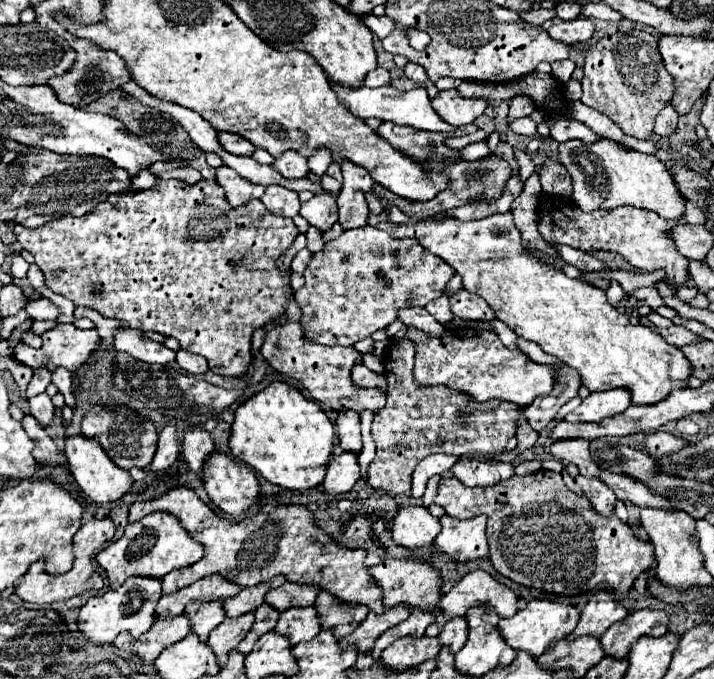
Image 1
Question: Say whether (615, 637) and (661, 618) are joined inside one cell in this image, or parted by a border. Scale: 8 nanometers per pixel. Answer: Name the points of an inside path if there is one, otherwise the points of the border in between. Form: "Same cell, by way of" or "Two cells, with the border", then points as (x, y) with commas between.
Same cell, by way of (636, 628)

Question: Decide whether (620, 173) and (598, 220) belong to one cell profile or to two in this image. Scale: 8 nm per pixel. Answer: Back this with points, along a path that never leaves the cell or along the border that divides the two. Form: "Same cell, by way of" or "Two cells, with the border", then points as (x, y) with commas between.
Two cells, with the border (576, 203), (576, 206), (579, 206), (586, 212), (596, 211), (597, 209), (613, 210), (615, 207), (623, 205), (635, 207)

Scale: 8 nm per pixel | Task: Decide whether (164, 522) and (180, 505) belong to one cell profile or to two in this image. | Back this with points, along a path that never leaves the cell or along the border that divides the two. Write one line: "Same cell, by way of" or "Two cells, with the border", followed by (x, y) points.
Two cells, with the border (146, 515), (153, 513), (153, 511), (166, 511), (172, 513), (181, 522), (181, 525), (183, 525), (184, 530)

